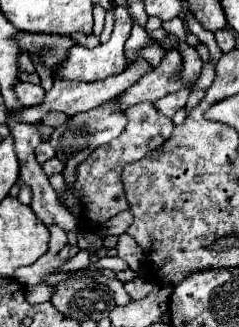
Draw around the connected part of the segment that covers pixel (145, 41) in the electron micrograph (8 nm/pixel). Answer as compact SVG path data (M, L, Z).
M134 21L134 27L132 27L132 37L126 41L126 53L128 53L128 61L130 65L136 63L138 59L146 59L150 61L152 69L160 65L160 61L164 59L164 53L168 49L164 45L160 45L160 41L152 39L146 29Z

